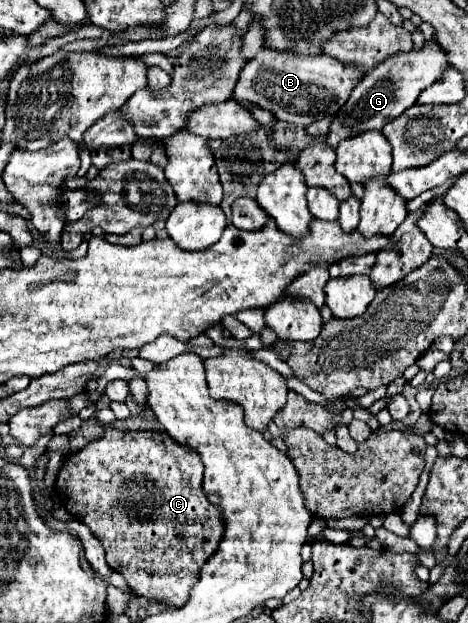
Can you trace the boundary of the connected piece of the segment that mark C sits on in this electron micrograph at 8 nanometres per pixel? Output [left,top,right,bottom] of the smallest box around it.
[55,428,225,606]

